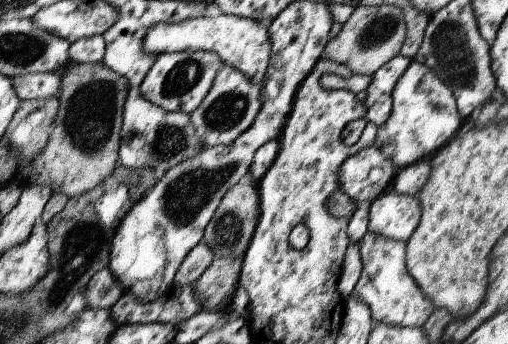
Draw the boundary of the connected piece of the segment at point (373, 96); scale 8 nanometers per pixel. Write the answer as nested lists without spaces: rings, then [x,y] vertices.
[[[398,55],[371,75],[363,104],[367,109],[366,119],[377,127],[388,119],[393,106],[394,86],[411,63],[412,59]]]

